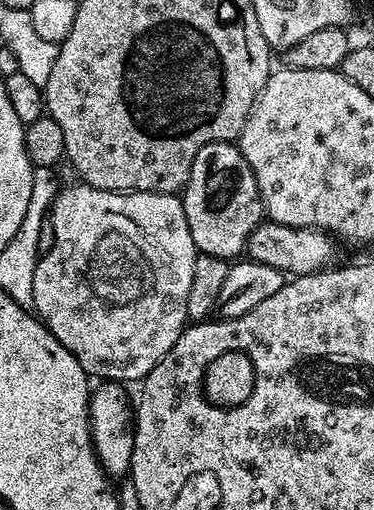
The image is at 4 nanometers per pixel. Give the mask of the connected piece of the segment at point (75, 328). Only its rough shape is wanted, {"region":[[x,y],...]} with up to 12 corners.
{"region":[[64,185],[33,310],[95,380],[188,325],[182,197]]}

